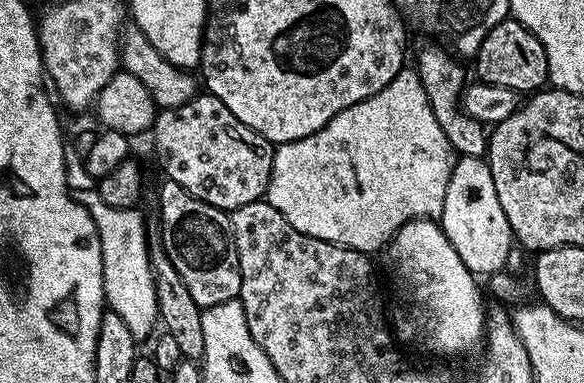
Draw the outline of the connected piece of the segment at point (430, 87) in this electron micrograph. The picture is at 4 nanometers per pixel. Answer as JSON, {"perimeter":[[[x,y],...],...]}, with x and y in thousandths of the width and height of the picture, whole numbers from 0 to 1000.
{"perimeter":[[[750,123],[726,125],[717,138],[712,167],[716,209],[726,222],[726,243],[733,243],[740,295],[747,295],[747,316],[753,316],[753,337],[760,337],[760,358],[767,358],[779,399],[786,407],[827,413],[839,392],[834,324],[801,305],[793,290],[791,253],[801,225],[801,204],[798,206],[798,185],[791,178],[793,157],[765,133],[755,133]]]}

